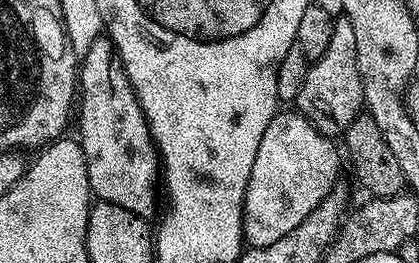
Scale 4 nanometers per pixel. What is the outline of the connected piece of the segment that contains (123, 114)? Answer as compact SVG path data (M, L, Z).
M108 37L97 38L95 45L91 45L91 49L87 49L87 53L80 60L79 113L80 109L81 135L79 134L79 142L83 149L83 157L87 161L90 192L100 202L119 205L131 213L149 217L153 210L155 210L154 212L158 210L159 156L156 147L153 146L153 138L149 132L143 109L139 105L124 65L117 58L113 42Z

